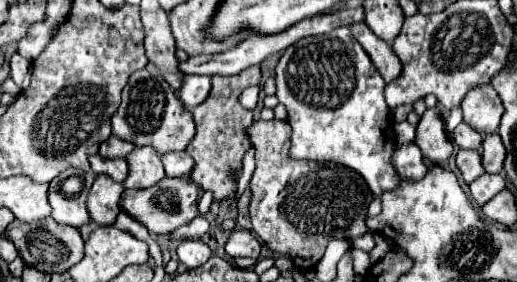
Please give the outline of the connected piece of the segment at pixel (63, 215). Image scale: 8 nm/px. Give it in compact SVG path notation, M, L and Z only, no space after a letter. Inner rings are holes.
M68 169L50 181L48 201L52 207L52 217L58 223L82 227L90 221L88 211L86 211L86 197L94 183L94 177L96 177L94 171ZM68 179L78 179L76 191L66 191Z

